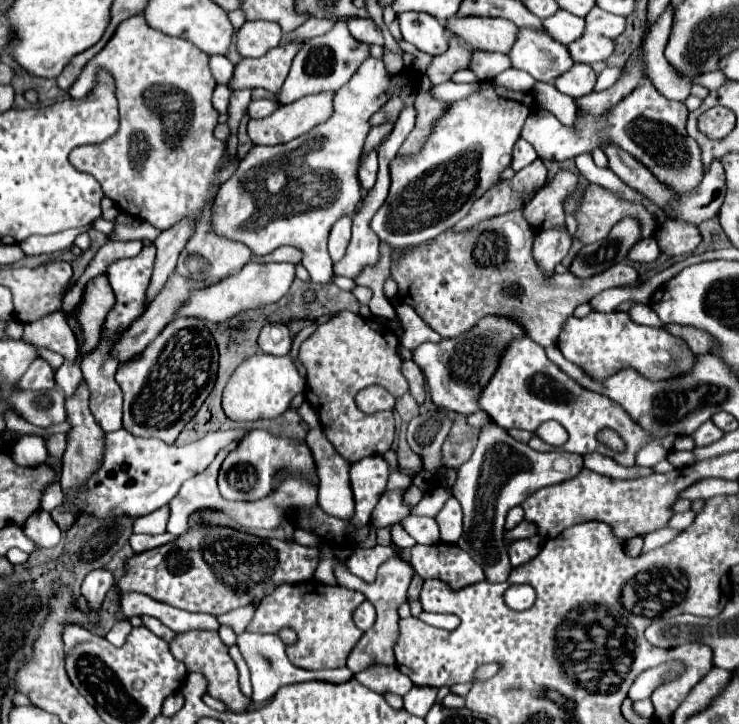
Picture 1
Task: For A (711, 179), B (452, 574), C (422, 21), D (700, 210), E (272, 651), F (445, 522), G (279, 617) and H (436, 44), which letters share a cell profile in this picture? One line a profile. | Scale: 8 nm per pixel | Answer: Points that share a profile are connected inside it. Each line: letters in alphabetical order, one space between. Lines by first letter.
A D
B
C H
E
F
G

